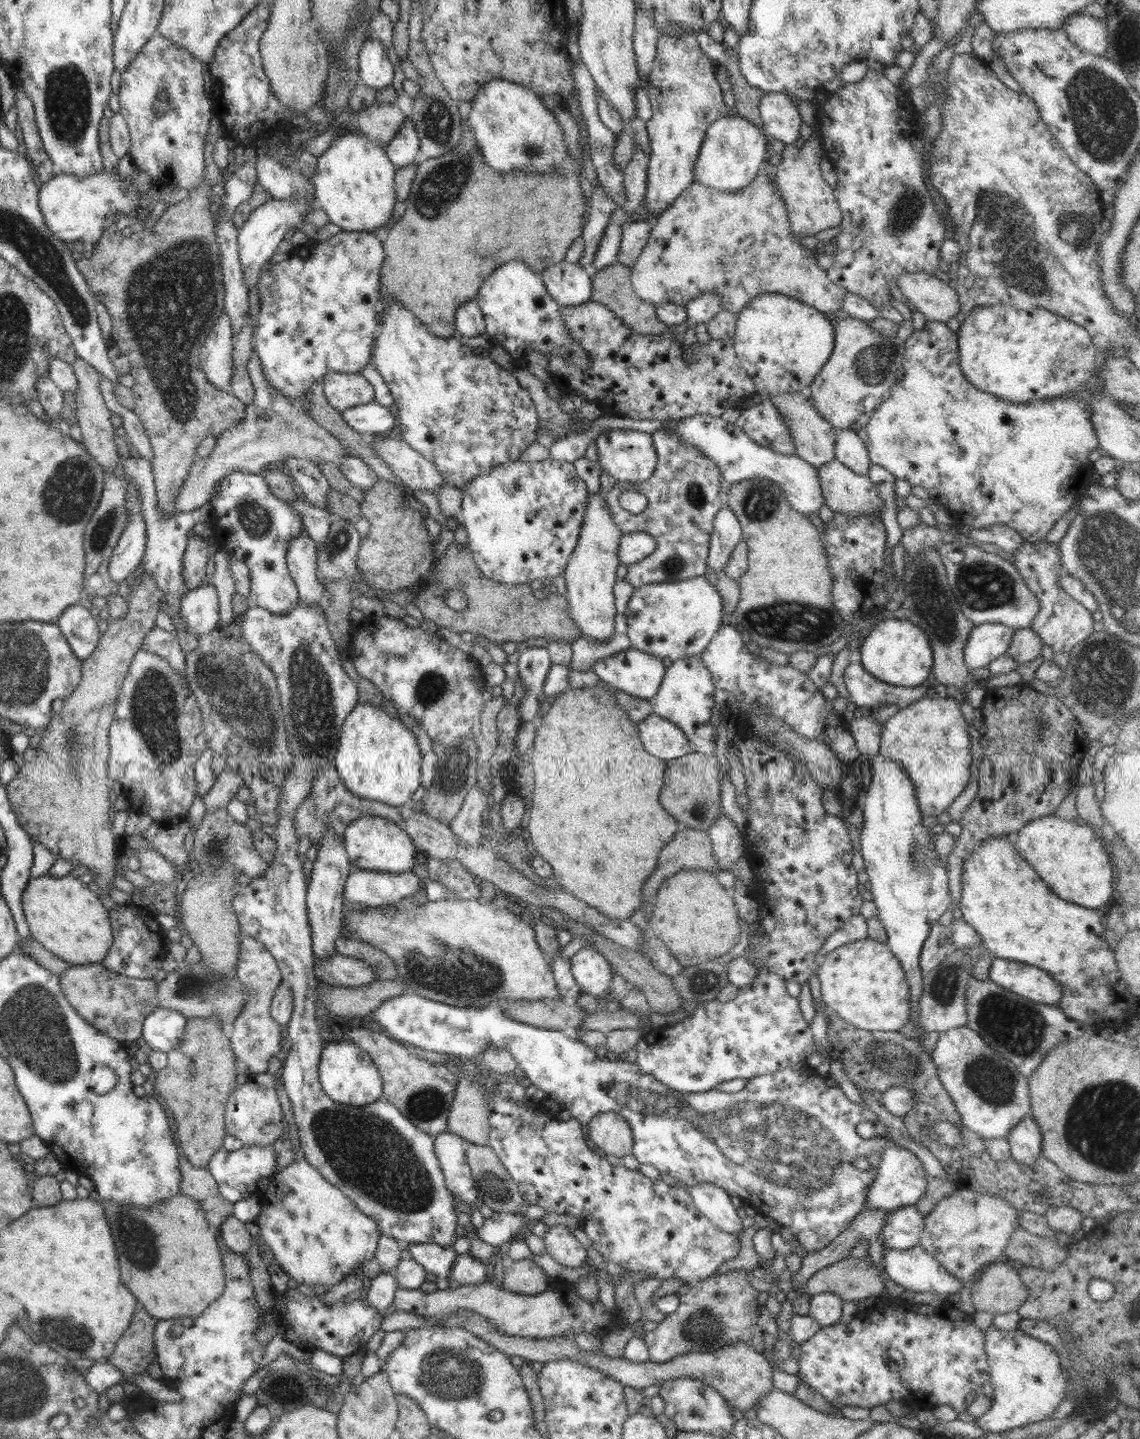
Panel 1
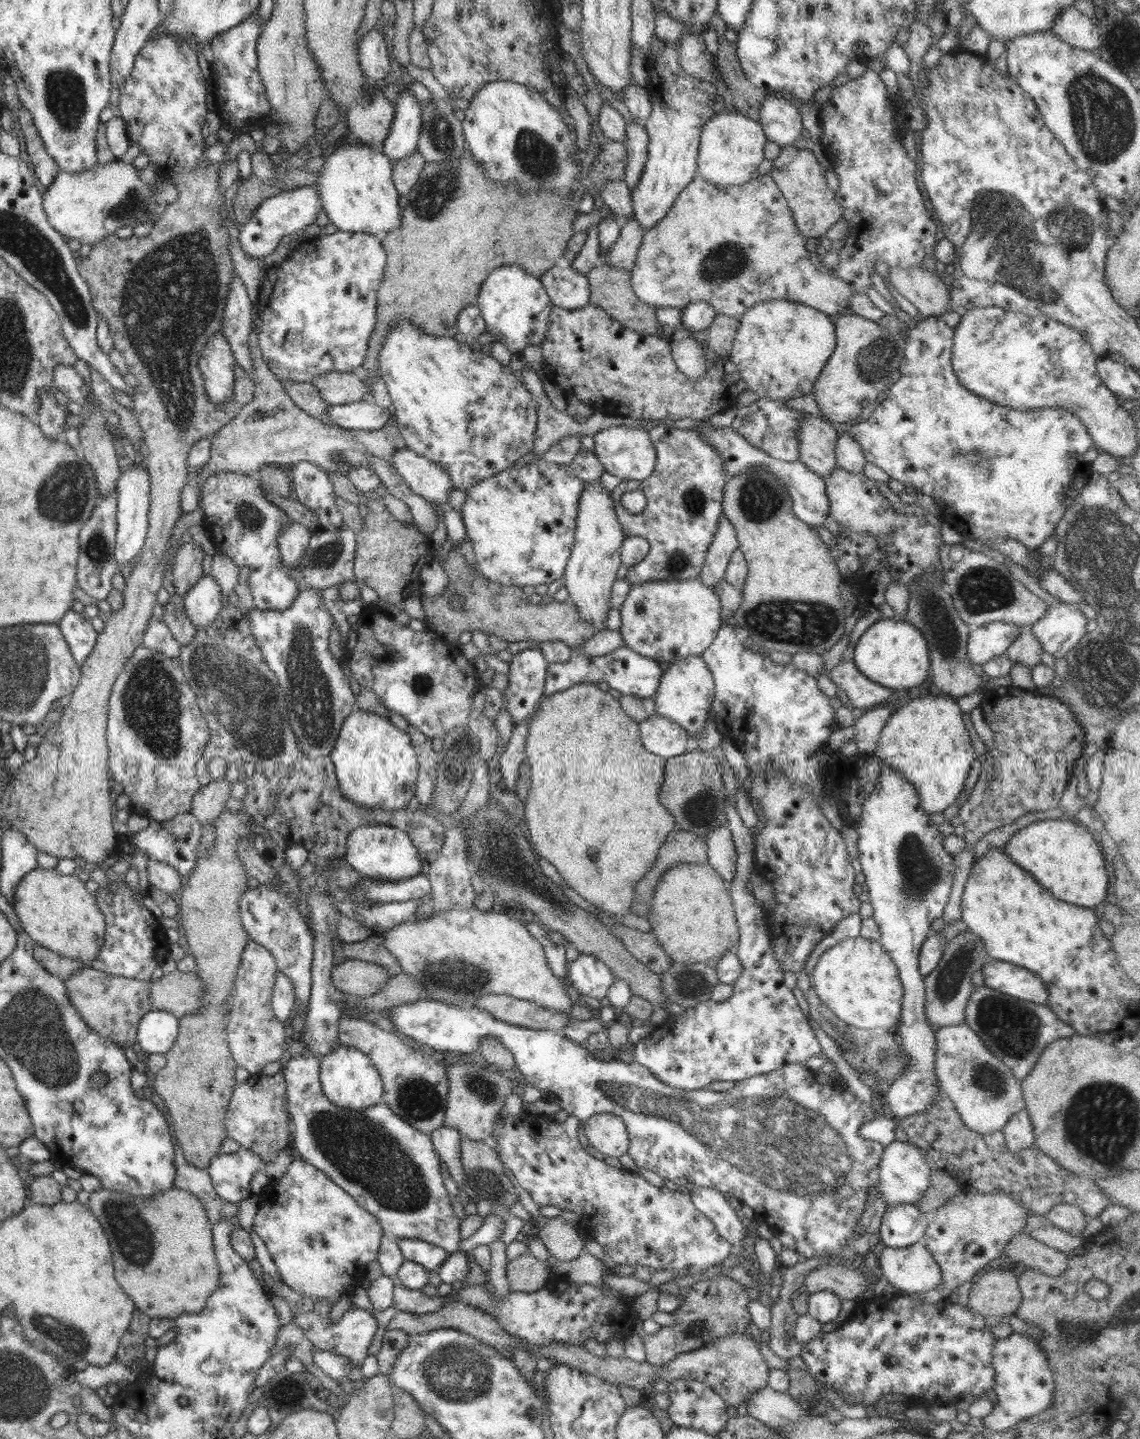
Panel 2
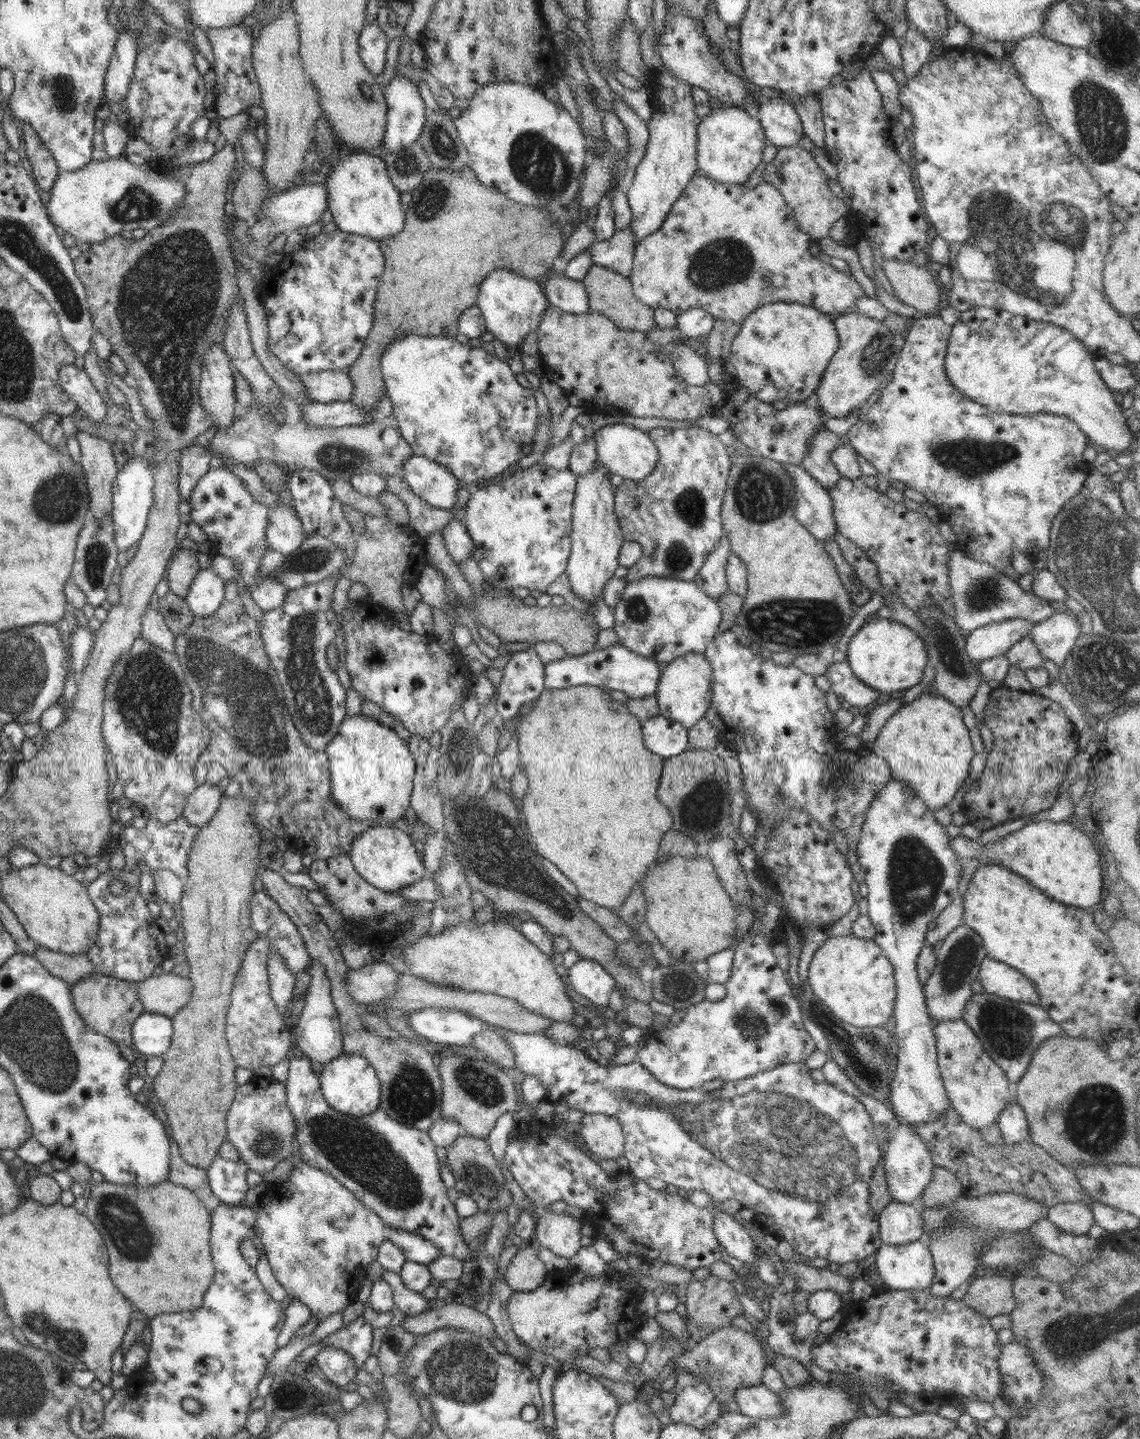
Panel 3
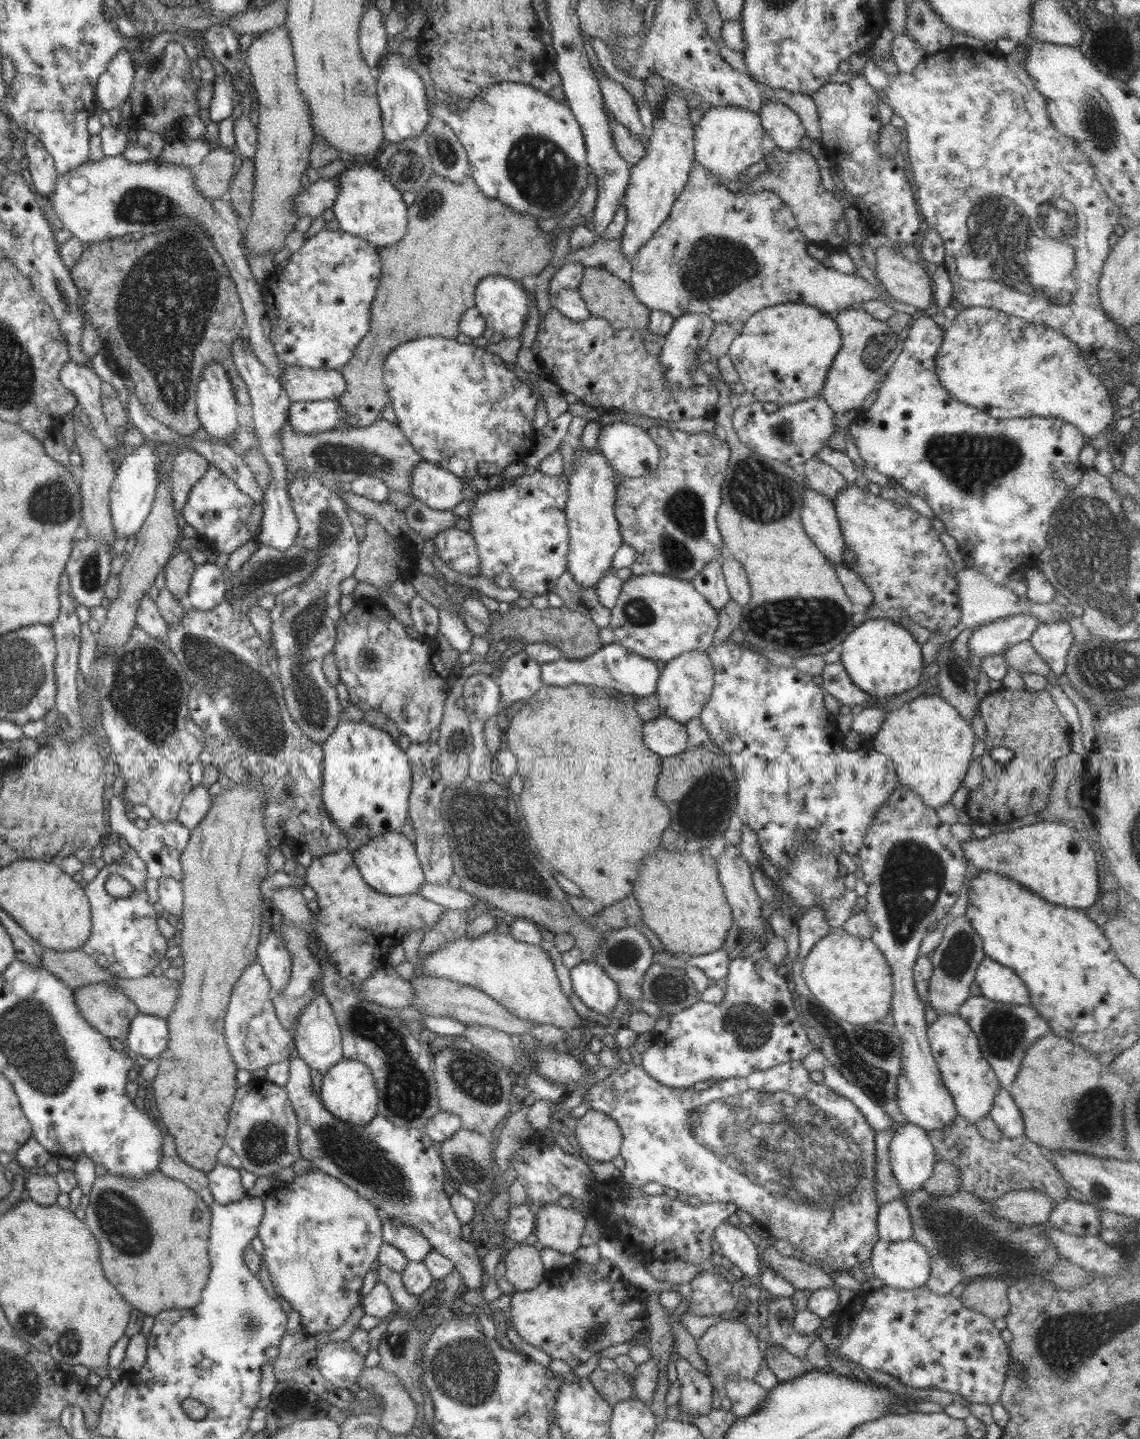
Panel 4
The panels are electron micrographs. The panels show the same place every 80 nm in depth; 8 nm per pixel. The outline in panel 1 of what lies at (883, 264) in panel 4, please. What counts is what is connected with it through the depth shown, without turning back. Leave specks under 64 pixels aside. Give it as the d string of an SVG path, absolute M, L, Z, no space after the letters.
M902 274L898 278L898 286L900 292L928 321L946 323L959 314L957 289L940 280L937 274Z

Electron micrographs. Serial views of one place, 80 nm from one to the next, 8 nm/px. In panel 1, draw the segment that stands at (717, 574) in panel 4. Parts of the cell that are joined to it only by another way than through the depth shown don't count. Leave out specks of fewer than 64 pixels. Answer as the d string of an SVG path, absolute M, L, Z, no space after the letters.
M727 505L719 510L713 522L713 531L707 556L705 574L723 570L732 551L742 539L741 524Z

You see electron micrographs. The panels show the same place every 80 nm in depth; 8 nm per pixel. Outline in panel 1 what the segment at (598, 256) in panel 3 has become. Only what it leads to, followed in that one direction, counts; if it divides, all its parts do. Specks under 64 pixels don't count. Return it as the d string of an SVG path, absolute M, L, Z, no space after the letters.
M632 222L621 226L622 240L617 254L617 262L632 266L637 262L639 254L646 246L652 228L651 222Z

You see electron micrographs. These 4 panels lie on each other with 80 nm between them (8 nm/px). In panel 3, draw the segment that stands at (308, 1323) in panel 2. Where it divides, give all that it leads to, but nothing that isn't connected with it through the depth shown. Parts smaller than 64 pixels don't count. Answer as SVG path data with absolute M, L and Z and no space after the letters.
M359 1316L341 1329L331 1333L321 1341L326 1347L342 1349L355 1362L356 1368L364 1368L366 1359L370 1356L372 1344L372 1326Z

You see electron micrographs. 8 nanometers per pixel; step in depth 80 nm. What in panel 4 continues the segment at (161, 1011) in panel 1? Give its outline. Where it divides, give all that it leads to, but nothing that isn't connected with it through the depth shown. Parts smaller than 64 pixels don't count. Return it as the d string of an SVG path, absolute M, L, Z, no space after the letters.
M139 1012L130 1023L125 1045L133 1057L141 1055L156 1060L166 1050L168 1041L166 1019Z

